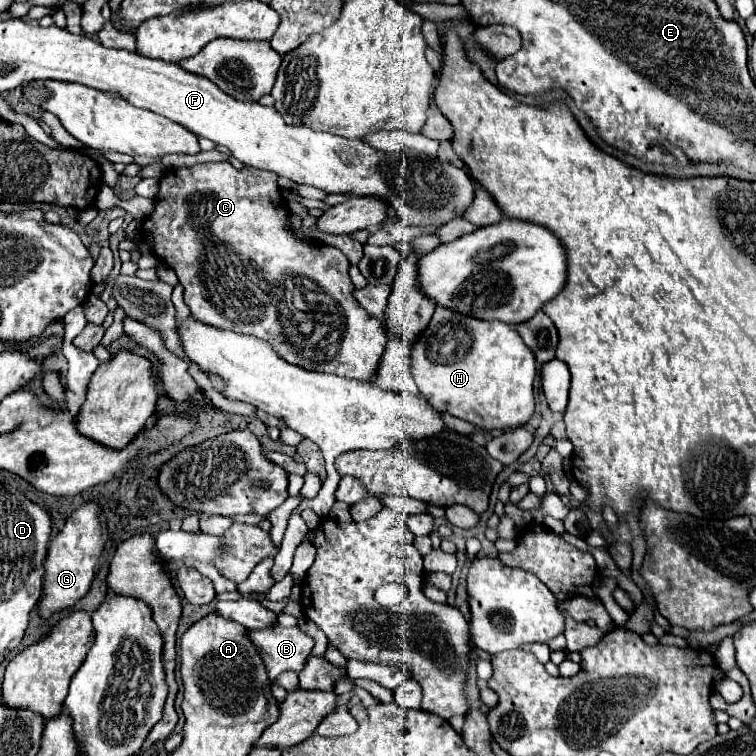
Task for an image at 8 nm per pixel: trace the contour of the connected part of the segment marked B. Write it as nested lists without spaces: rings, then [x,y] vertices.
[[[271,624],[269,628],[247,632],[271,680],[275,680],[281,672],[287,670],[301,672],[307,656],[313,650],[313,640],[305,632],[301,632],[299,626],[285,628],[281,624]]]

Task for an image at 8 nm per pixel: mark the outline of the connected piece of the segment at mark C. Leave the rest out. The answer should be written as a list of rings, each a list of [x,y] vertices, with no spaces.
[[[207,162],[207,164],[195,164],[191,168],[171,170],[169,174],[165,174],[159,180],[159,192],[155,196],[155,210],[143,220],[143,230],[145,230],[143,236],[147,242],[153,244],[155,254],[159,254],[159,258],[175,270],[179,282],[185,288],[185,304],[189,306],[191,314],[197,316],[197,320],[211,324],[215,328],[223,328],[223,330],[249,334],[249,336],[267,340],[283,360],[287,360],[289,364],[301,366],[305,370],[327,372],[327,374],[337,374],[337,376],[345,376],[345,378],[357,378],[363,382],[375,380],[375,370],[377,370],[377,364],[385,350],[387,334],[381,328],[381,320],[377,320],[375,316],[369,316],[369,312],[365,312],[365,308],[361,308],[357,304],[357,300],[353,298],[353,284],[349,278],[349,260],[345,258],[343,252],[339,252],[333,246],[311,246],[311,244],[297,240],[285,228],[287,216],[289,216],[289,210],[285,210],[285,206],[283,206],[283,198],[279,194],[279,186],[277,186],[277,176],[273,176],[273,172],[257,172],[255,168],[235,170],[229,162]]]

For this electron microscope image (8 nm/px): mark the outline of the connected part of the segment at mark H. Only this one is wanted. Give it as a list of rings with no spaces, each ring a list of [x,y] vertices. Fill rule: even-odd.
[[[437,306],[431,324],[411,348],[411,368],[419,392],[433,408],[477,428],[519,428],[533,416],[535,356],[509,324],[485,322]]]

